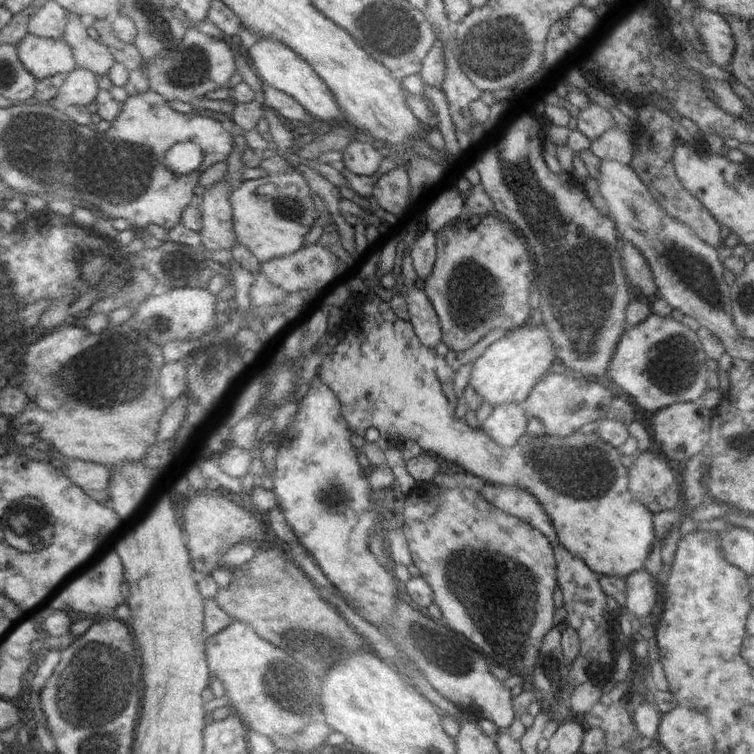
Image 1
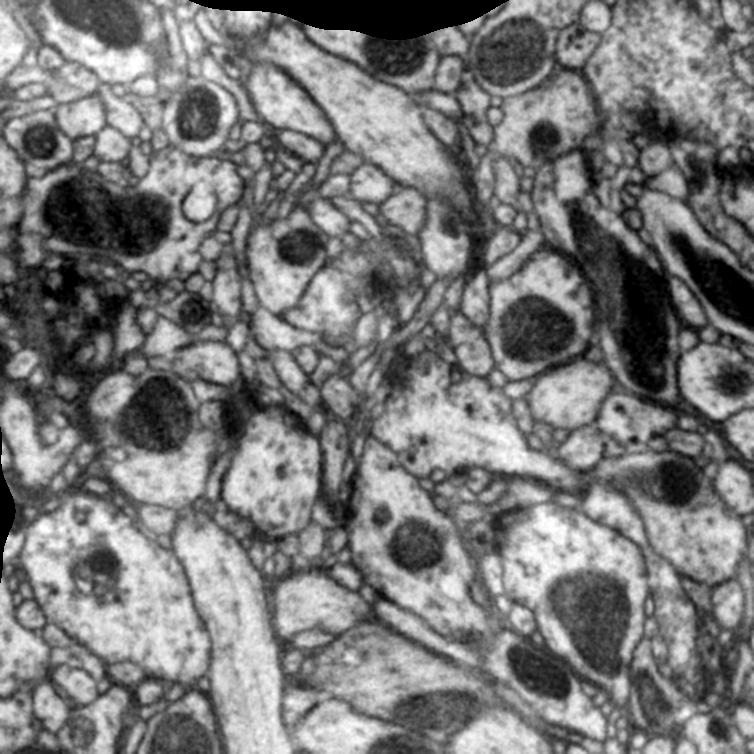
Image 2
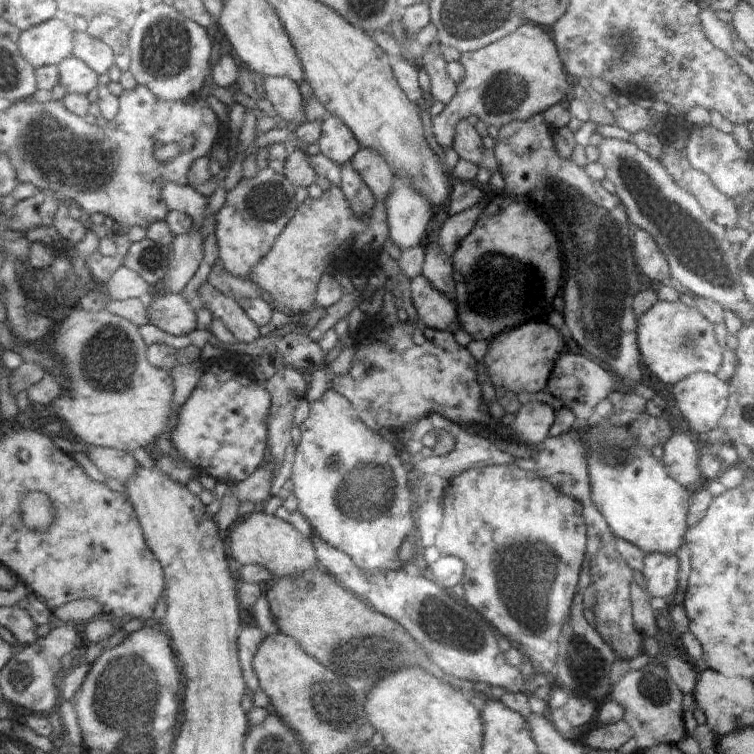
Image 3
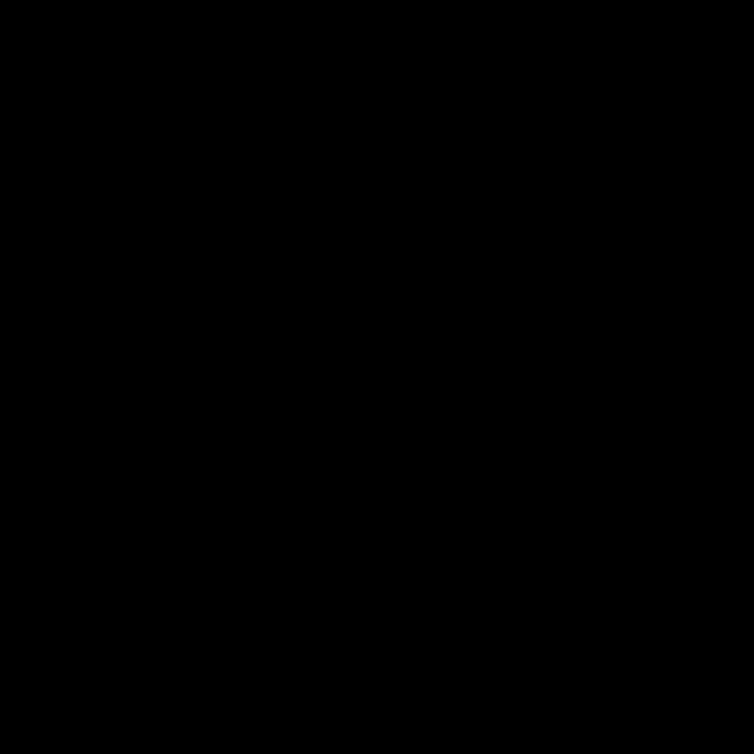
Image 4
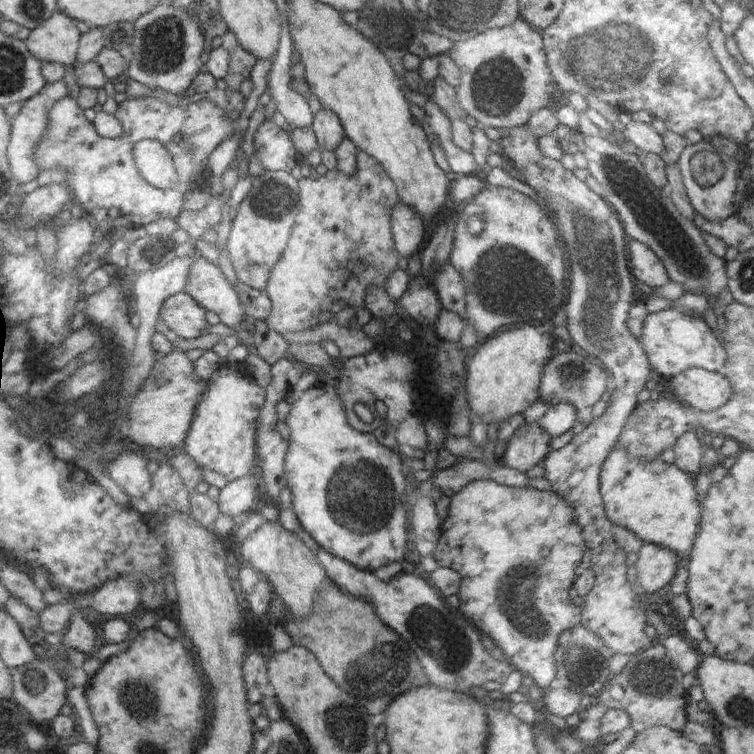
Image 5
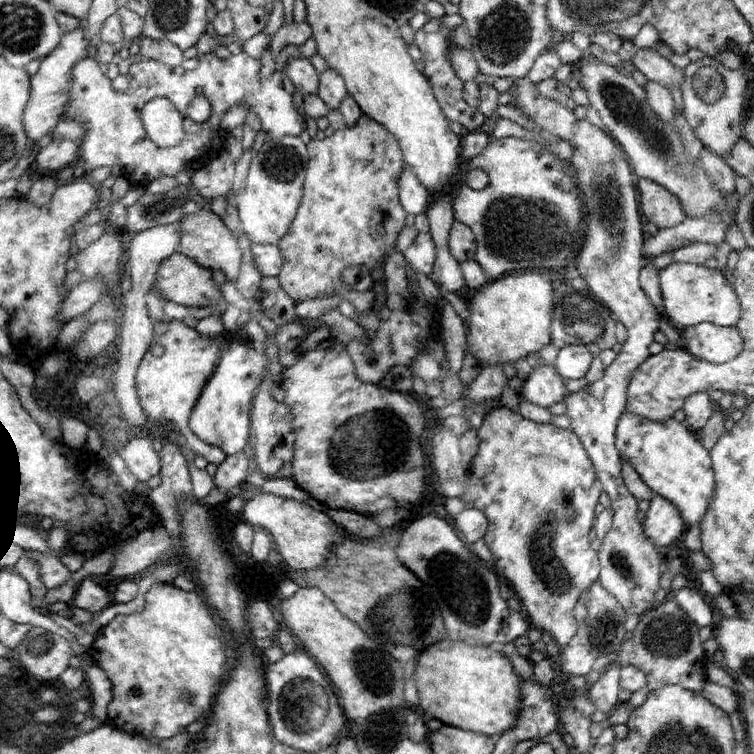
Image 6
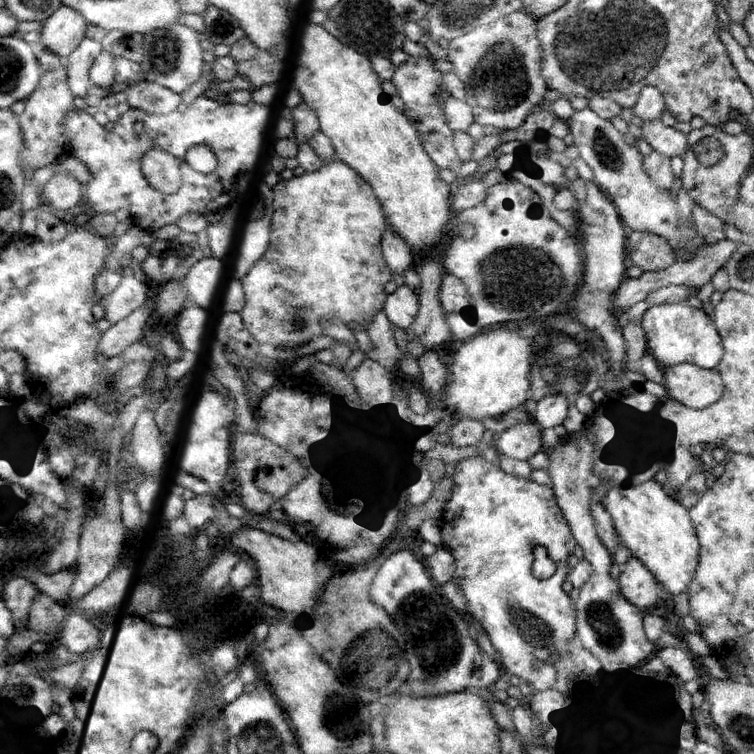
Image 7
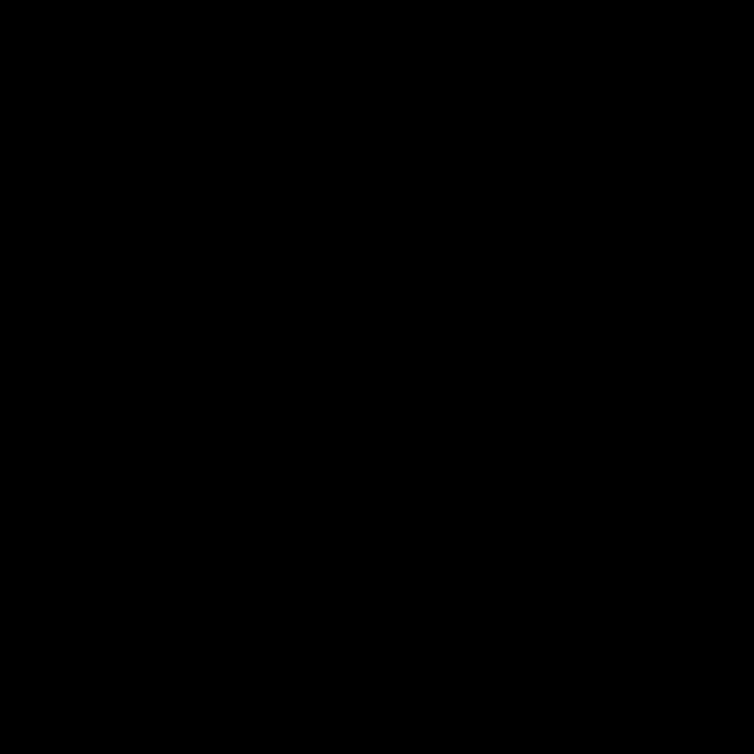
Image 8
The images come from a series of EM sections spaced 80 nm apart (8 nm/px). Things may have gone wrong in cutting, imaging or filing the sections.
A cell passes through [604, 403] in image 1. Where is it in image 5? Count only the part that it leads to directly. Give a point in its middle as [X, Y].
[570, 378]

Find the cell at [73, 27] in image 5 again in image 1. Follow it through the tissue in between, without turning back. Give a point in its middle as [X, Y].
[42, 57]

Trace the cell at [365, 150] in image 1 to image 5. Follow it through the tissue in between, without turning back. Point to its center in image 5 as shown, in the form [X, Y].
[330, 134]

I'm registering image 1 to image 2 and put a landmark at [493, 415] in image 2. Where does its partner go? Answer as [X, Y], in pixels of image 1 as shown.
[432, 384]

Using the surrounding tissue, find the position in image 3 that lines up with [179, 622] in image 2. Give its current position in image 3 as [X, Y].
[131, 560]

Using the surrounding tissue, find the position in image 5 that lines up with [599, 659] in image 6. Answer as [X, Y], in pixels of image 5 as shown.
[581, 701]

